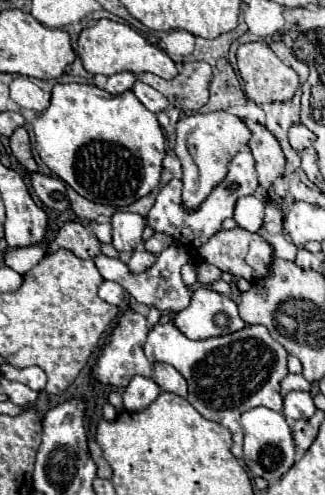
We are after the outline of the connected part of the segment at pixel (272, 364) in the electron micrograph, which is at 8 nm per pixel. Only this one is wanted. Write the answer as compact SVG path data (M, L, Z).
M173 323L167 325L155 325L149 331L149 337L145 341L145 357L151 363L169 363L173 365L189 383L189 397L187 401L209 421L217 421L223 427L227 427L233 435L233 447L231 453L235 457L243 455L243 431L239 425L241 413L253 409L253 407L271 407L273 411L283 409L283 401L279 395L279 381L289 373L287 371L287 351L269 335L269 331L263 325L247 325L245 329L237 333L229 333L223 337L213 337L213 339L203 339L203 341L191 341L187 339Z

